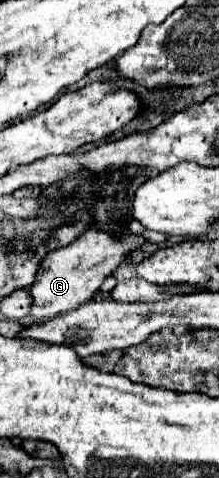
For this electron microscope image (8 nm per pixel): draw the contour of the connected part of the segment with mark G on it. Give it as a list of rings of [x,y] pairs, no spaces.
[[[92,228],[84,232],[84,236],[78,236],[72,244],[50,252],[44,258],[44,264],[36,274],[36,280],[28,288],[32,296],[30,316],[36,322],[44,322],[44,320],[50,320],[52,316],[60,316],[88,302],[98,292],[104,278],[110,276],[110,272],[126,258],[126,254],[142,244],[144,240],[134,234],[128,234],[124,240],[120,240]]]

